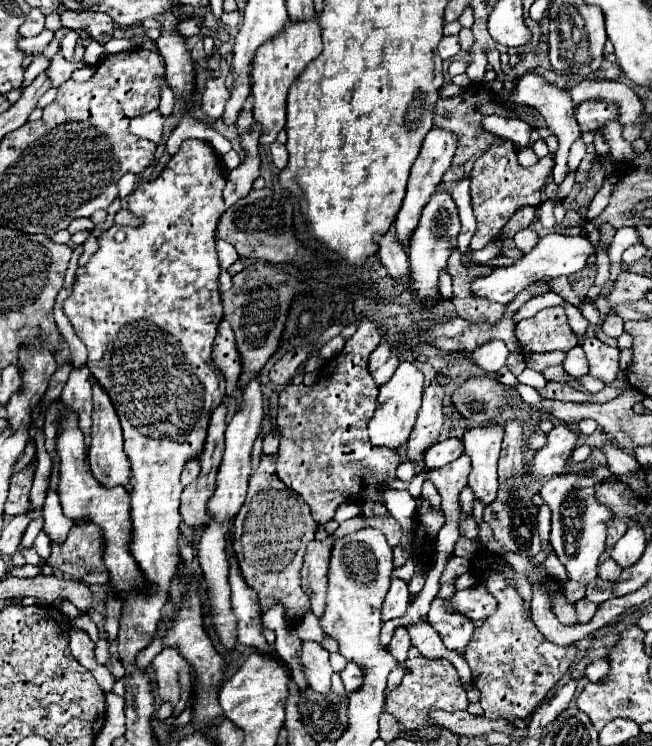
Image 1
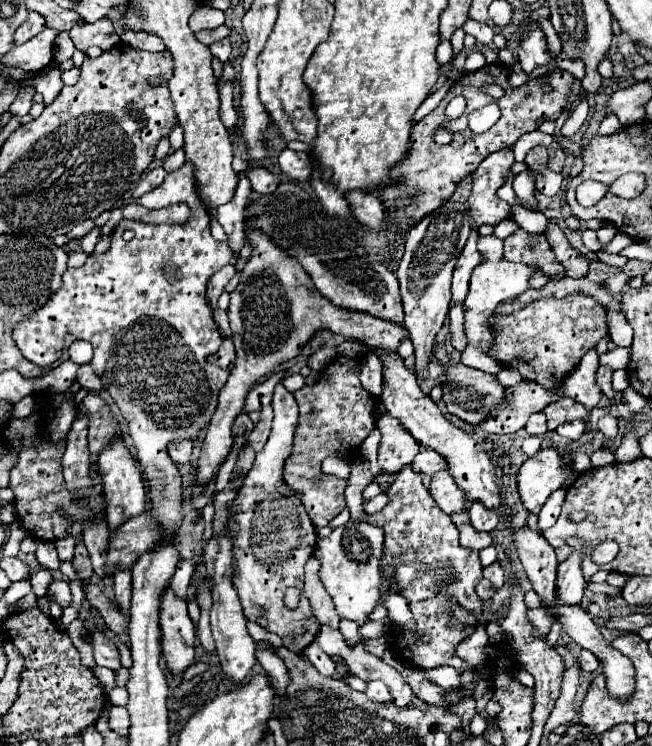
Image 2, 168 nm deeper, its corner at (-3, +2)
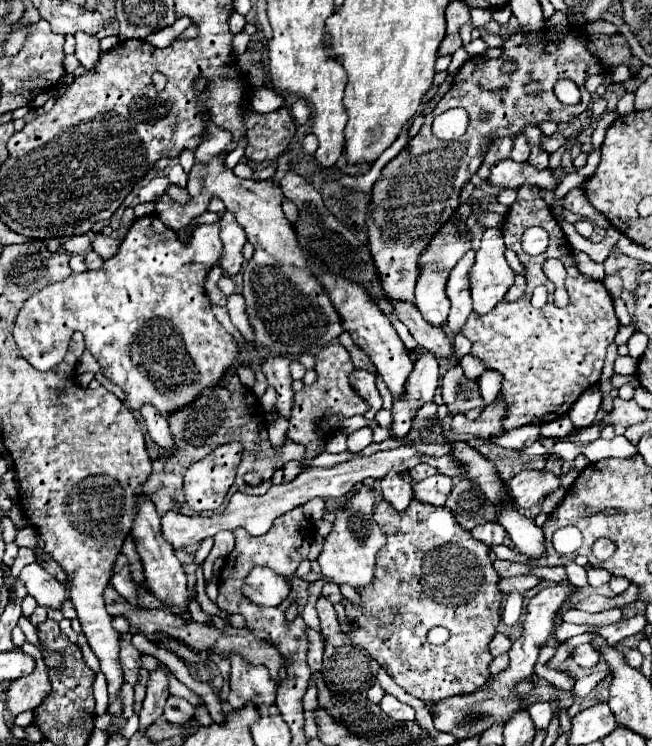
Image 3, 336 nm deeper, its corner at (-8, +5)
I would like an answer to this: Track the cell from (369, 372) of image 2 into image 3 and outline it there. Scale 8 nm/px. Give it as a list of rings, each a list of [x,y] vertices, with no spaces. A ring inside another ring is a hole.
[[[354,370],[350,376],[350,384],[356,388],[356,392],[370,402],[370,408],[376,408],[376,412],[382,408],[382,398],[376,388],[376,372],[370,370]]]

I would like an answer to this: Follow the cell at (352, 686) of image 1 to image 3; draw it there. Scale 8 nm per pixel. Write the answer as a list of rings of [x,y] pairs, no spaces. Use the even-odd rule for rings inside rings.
[[[384,694],[384,698],[380,700],[380,708],[396,722],[408,722],[414,720],[414,708],[410,708],[408,704],[402,704],[400,700],[396,700],[390,694]]]

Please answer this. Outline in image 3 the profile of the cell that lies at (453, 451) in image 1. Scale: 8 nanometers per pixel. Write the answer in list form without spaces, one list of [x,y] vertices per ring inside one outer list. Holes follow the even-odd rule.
[[[418,464],[418,466],[414,466],[412,470],[410,470],[410,476],[414,478],[414,480],[424,480],[424,478],[428,478],[428,476],[432,476],[432,474],[436,474],[438,470],[434,468],[434,466],[428,466],[428,464]]]

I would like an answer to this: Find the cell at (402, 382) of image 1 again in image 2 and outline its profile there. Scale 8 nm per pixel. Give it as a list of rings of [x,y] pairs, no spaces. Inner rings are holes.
[[[381,413],[377,427],[383,433],[379,445],[379,469],[385,475],[397,475],[405,465],[413,463],[421,445],[415,443],[415,439],[411,439],[401,423],[389,417],[389,413]]]

